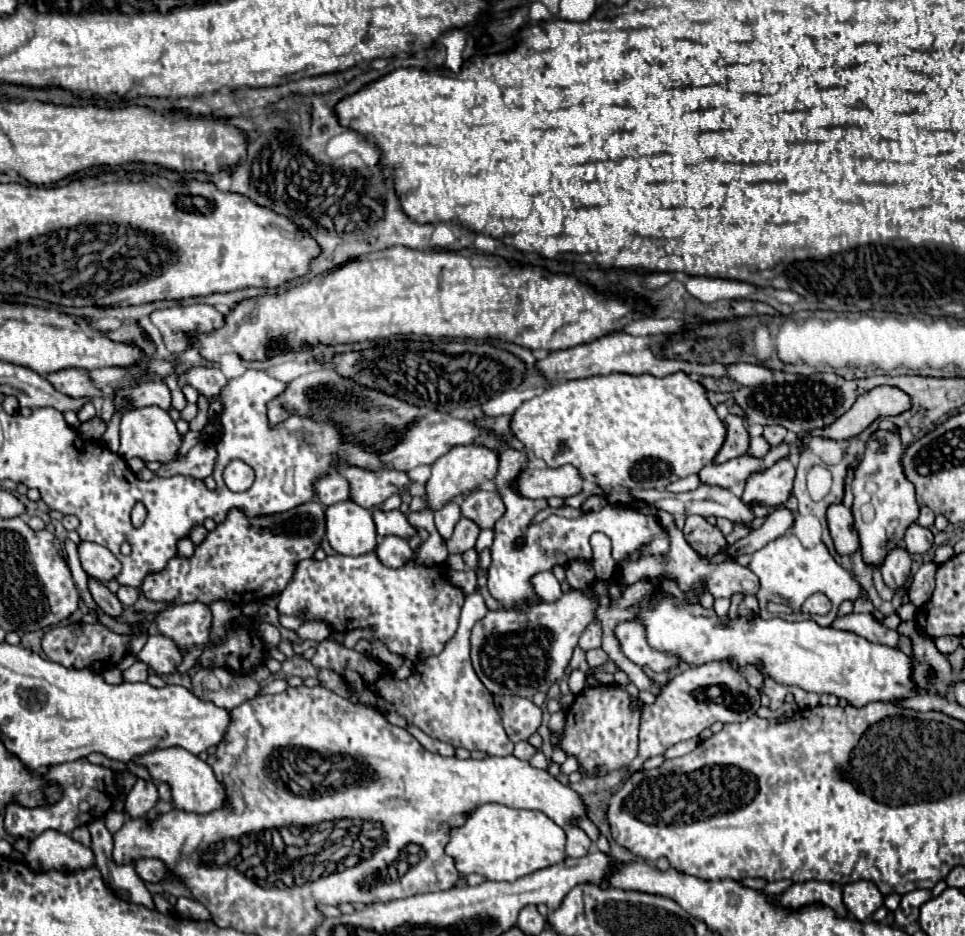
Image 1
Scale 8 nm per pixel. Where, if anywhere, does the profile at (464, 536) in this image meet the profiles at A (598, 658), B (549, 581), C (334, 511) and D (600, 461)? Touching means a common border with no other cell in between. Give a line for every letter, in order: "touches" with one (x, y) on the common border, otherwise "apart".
A: apart
B: apart
C: apart
D: apart

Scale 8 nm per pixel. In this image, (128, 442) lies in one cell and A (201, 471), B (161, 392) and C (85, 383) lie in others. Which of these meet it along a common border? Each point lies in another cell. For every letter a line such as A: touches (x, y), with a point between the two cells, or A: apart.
A: touches (170, 461)
B: touches (152, 405)
C: apart

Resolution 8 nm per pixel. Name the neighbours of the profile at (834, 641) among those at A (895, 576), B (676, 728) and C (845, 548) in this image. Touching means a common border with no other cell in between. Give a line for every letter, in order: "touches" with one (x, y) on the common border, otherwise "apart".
A: apart
B: touches (718, 661)
C: apart

